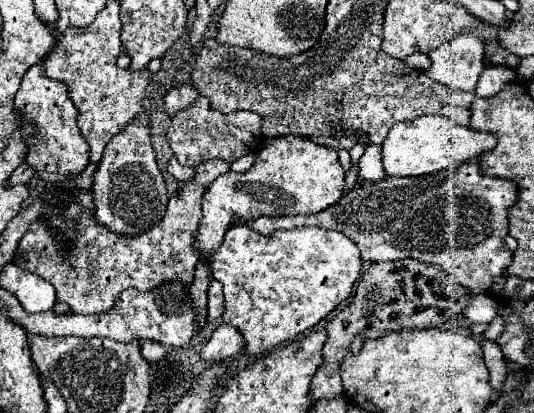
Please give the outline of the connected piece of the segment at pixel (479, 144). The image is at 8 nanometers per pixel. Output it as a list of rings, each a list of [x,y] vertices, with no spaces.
[[[415,117],[413,121],[397,123],[381,145],[381,163],[387,175],[393,177],[419,177],[443,169],[455,169],[461,163],[491,151],[495,137],[489,133],[471,131],[471,127],[461,127],[447,117]]]

